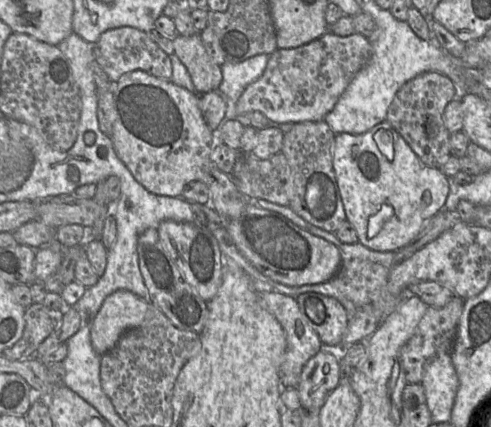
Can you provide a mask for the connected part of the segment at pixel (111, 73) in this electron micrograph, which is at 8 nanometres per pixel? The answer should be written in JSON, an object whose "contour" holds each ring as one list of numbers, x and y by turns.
{"contour":[[122,26,103,32,94,44,95,61,104,70,110,81,116,83,126,73,141,70,163,80,172,79,170,57,142,30]]}

